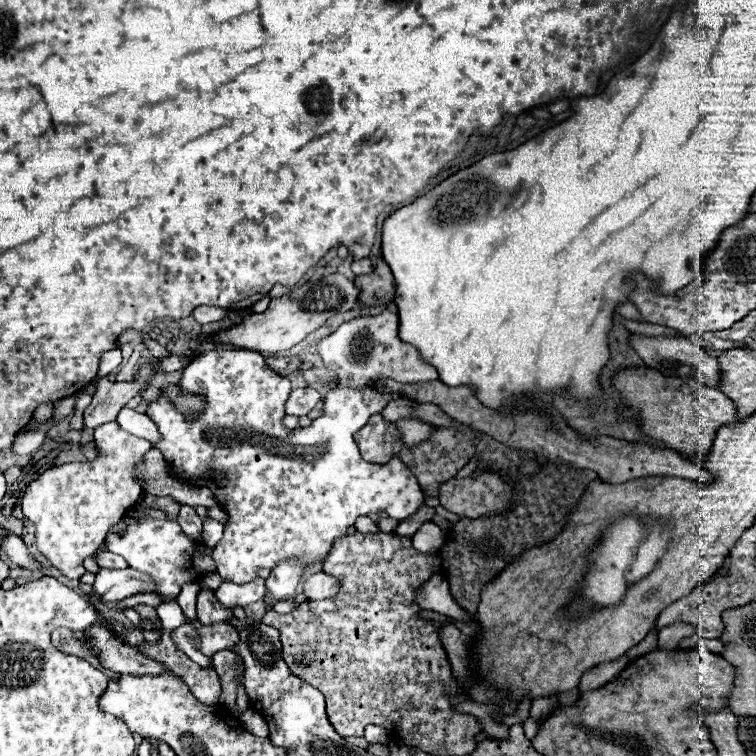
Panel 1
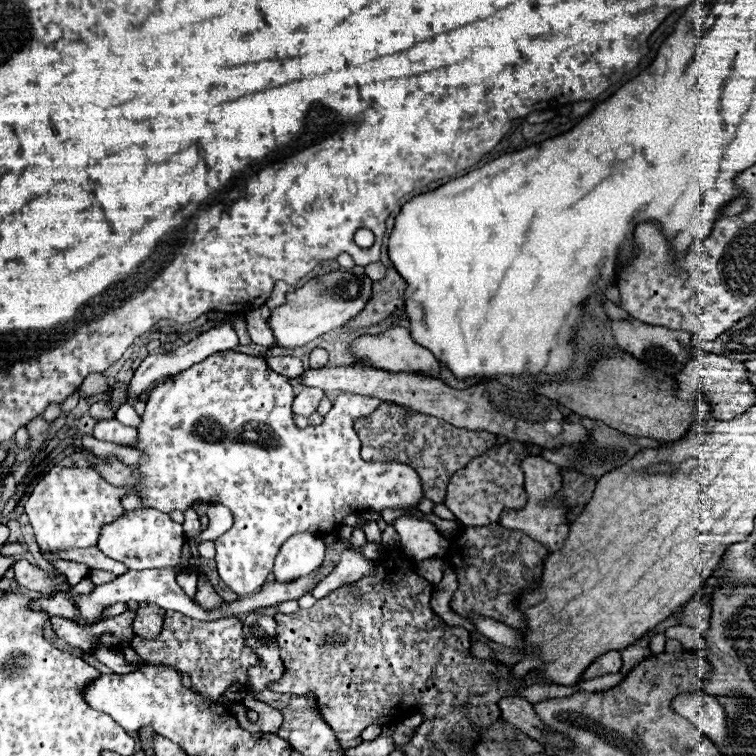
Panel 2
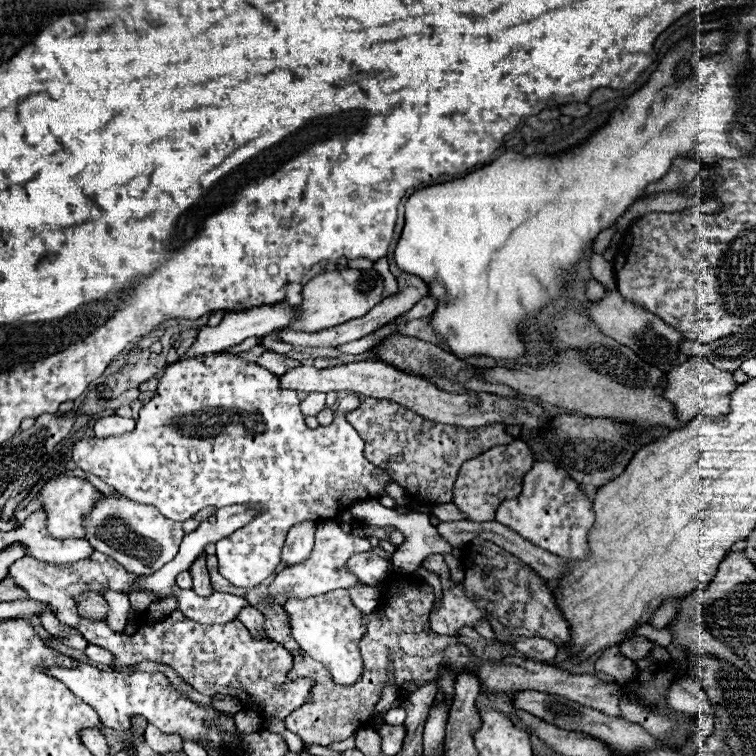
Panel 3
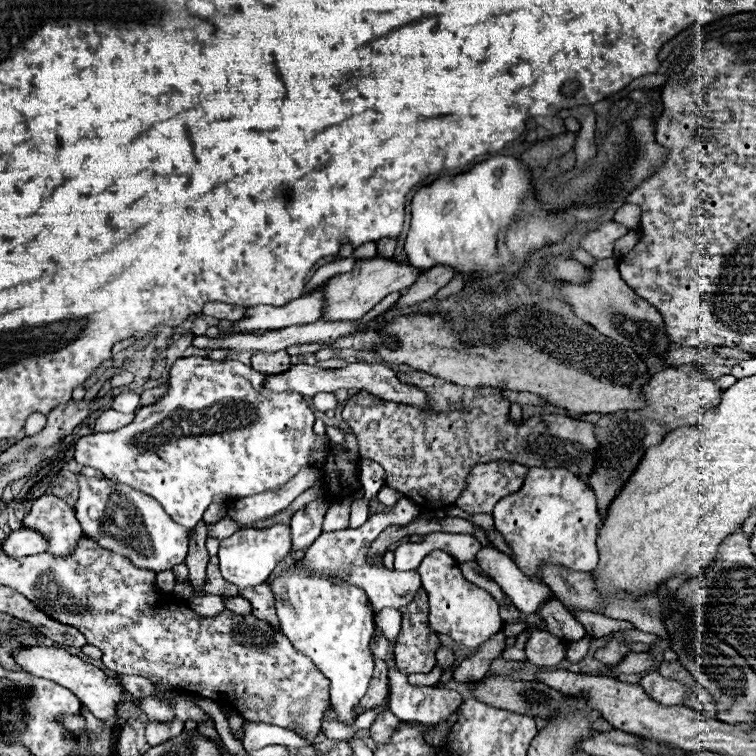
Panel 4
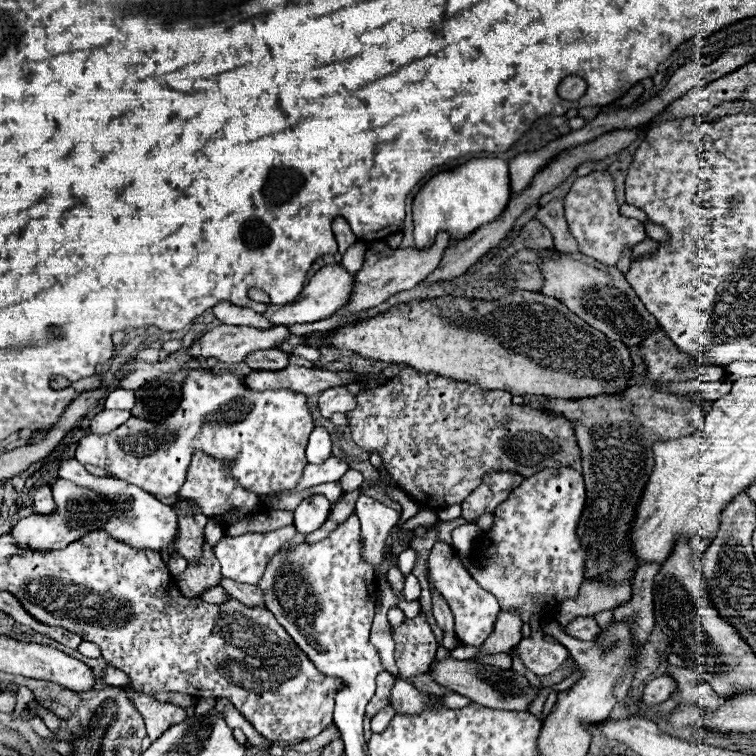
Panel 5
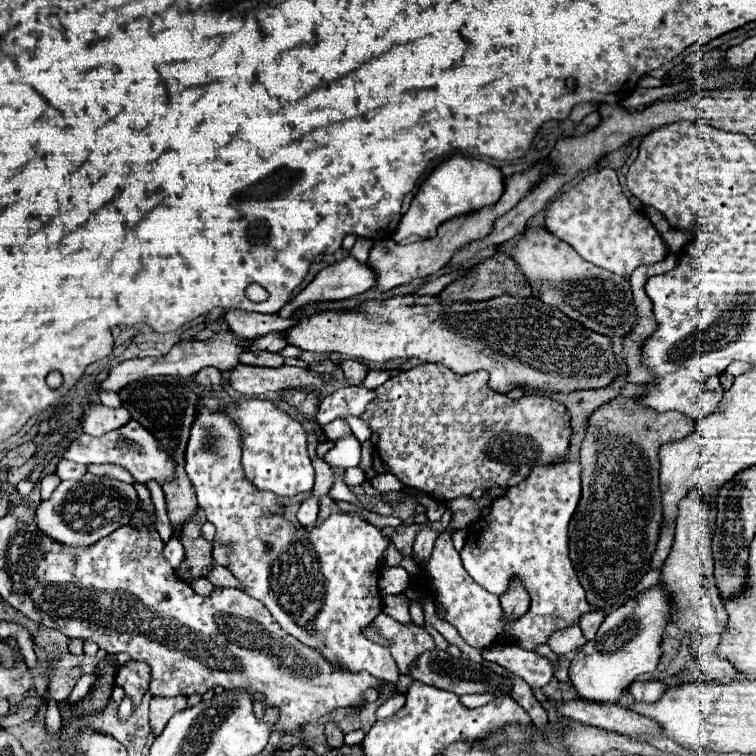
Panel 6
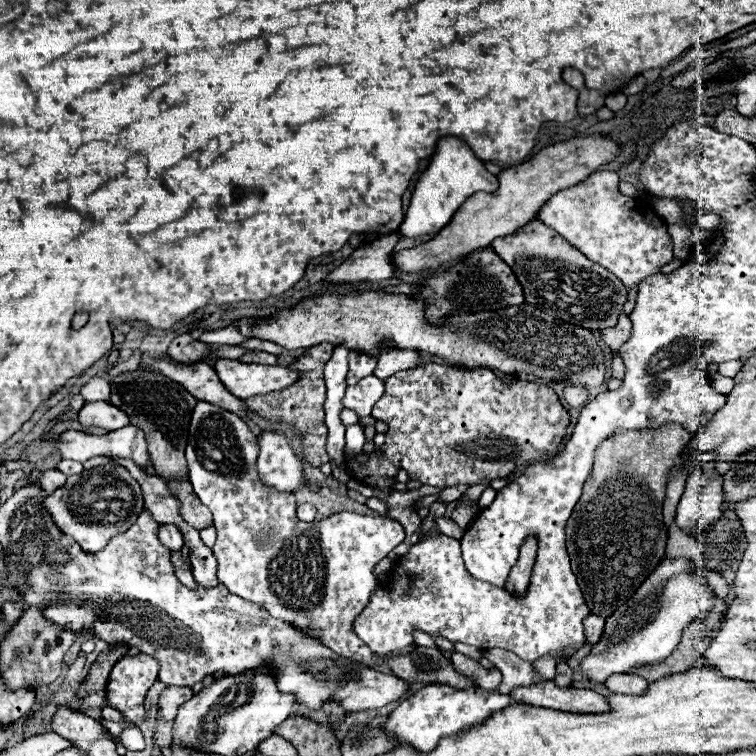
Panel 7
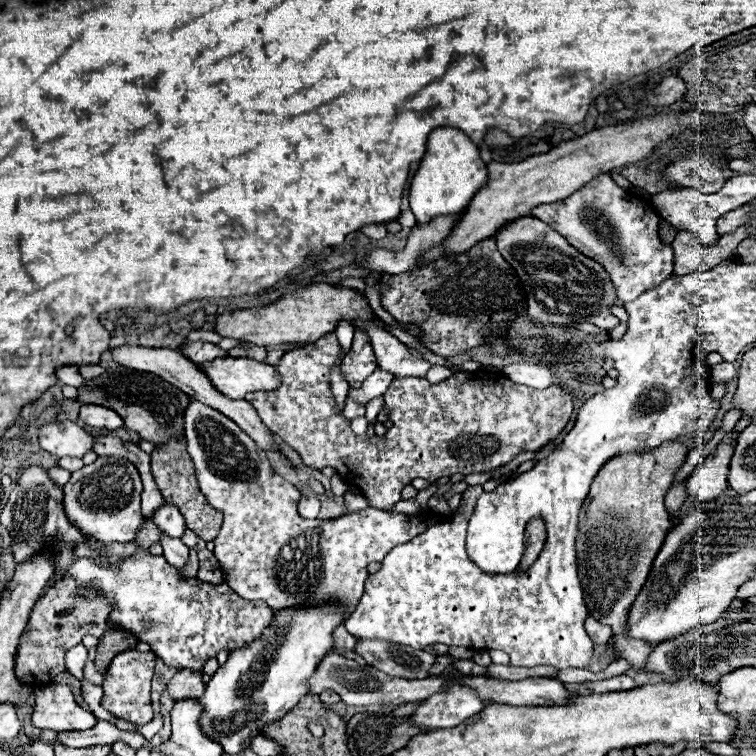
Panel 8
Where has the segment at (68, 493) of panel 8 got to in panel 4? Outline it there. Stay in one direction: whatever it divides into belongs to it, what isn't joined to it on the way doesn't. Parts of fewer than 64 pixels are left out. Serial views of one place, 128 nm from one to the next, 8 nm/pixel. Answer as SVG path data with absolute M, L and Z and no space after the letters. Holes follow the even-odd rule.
M18 528L18 530L10 532L10 536L8 536L8 540L4 540L2 548L8 556L24 558L24 556L32 556L32 554L42 554L48 548L48 540L36 530Z

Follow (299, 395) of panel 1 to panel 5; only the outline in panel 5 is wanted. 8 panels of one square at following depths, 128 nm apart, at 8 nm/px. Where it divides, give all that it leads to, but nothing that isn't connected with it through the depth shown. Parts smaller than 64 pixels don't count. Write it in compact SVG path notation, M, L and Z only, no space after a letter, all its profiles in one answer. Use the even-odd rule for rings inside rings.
M338 386L338 388L330 388L324 390L320 400L318 400L318 410L322 414L322 418L332 418L332 414L336 412L352 412L356 408L356 394L348 392L346 386Z

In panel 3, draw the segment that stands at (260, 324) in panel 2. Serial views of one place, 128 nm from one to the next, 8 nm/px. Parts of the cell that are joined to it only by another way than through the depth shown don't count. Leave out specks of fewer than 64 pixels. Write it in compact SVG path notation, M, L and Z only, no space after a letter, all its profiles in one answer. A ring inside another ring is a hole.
M272 332L272 334L266 336L266 338L262 338L262 346L264 346L266 350L274 350L274 352L280 352L280 354L288 354L288 352L294 348L292 344L280 342L278 336L276 336L276 332Z

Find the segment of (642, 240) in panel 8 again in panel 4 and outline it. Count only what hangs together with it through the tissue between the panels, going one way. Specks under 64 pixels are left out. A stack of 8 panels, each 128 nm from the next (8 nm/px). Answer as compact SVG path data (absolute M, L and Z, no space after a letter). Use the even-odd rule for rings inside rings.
M614 220L600 224L598 228L582 234L580 246L590 252L594 258L602 260L602 258L610 258L612 250L614 250L614 242L622 236L626 236L630 232L630 228L626 228L624 224L618 224Z

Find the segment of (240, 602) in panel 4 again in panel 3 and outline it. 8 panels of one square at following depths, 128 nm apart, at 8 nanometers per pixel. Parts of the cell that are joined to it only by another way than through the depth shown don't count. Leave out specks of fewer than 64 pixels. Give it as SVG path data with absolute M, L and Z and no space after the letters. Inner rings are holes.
M246 604L240 614L238 614L238 620L252 632L252 636L264 636L264 616L262 612L258 612L254 606Z

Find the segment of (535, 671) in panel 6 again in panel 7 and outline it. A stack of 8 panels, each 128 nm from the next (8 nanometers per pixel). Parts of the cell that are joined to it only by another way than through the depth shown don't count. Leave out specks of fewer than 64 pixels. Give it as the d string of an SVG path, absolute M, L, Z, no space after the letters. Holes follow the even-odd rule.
M486 650L484 656L502 670L502 684L496 688L502 694L508 694L518 686L532 686L536 682L544 682L534 670L530 662L520 660L514 652L508 650Z

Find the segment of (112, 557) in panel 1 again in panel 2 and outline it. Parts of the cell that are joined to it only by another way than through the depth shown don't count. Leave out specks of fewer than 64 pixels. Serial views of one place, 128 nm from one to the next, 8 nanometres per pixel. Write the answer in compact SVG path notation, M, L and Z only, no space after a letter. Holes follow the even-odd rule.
M88 546L88 548L70 548L70 550L64 550L64 552L44 552L42 554L46 562L52 562L52 560L70 560L70 562L82 562L86 564L88 568L100 568L100 570L108 570L108 572L114 572L116 576L124 574L126 568L124 564L116 562L116 560L108 560L108 556L104 556L96 546Z

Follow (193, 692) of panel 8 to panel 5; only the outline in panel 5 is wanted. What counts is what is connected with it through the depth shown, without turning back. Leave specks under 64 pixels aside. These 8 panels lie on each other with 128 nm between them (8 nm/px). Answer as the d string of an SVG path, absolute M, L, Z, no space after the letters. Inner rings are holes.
M126 690L126 692L132 696L138 712L144 716L150 740L160 738L172 724L186 720L186 710L172 702L158 702L148 694L136 694L132 690Z

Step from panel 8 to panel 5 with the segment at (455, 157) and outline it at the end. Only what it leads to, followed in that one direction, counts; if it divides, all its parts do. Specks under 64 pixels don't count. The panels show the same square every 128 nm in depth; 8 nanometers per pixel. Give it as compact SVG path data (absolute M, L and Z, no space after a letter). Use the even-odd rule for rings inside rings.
M476 158L460 164L450 172L440 172L432 176L424 188L414 198L412 220L414 220L414 240L416 248L428 248L434 244L434 236L442 230L450 232L452 244L460 238L470 236L478 226L488 224L504 212L510 200L508 184L508 164L500 158Z

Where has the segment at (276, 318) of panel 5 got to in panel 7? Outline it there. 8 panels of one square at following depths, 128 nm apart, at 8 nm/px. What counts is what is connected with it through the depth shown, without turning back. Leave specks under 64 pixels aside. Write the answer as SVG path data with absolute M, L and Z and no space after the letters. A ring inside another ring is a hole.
M391 234L379 237L366 246L360 246L352 256L338 266L326 280L328 282L380 282L394 276L396 268L392 262L394 240Z

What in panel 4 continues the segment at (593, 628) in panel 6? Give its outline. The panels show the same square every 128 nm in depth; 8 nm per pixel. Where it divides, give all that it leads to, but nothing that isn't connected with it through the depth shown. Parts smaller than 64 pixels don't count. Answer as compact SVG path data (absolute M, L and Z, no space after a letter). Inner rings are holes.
M548 600L540 610L540 618L546 622L542 630L548 630L550 634L562 638L564 642L578 642L586 638L586 630L582 624L558 602L558 600Z

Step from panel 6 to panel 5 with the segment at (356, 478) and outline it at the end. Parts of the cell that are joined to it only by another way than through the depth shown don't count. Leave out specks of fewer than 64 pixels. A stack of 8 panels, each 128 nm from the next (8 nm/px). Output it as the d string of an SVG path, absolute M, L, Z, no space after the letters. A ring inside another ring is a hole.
M314 428L308 440L308 448L306 448L306 456L310 464L322 464L328 456L332 454L332 440L330 434L324 428ZM312 496L310 502L302 502L296 510L294 510L294 526L298 532L302 532L304 536L318 530L330 510L330 502L324 496Z

